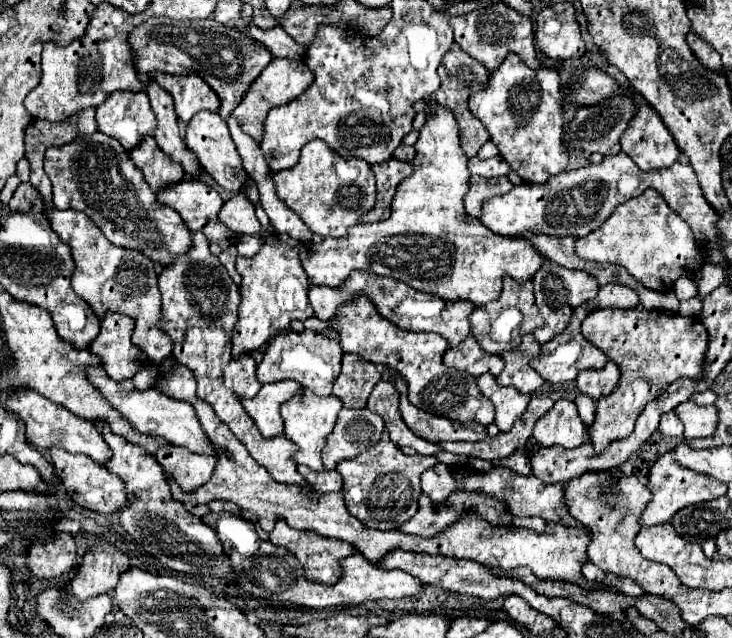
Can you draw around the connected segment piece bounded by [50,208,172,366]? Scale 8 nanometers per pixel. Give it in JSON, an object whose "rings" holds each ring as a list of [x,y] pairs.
{"rings":[[[56,210],[50,214],[52,230],[58,234],[62,242],[72,248],[72,258],[76,262],[72,274],[74,292],[86,300],[96,316],[102,320],[108,312],[120,312],[134,320],[132,342],[142,350],[146,360],[158,366],[162,360],[172,356],[172,340],[168,334],[156,328],[160,318],[160,292],[158,292],[158,274],[154,264],[138,250],[124,250],[120,246],[112,246],[102,232],[94,226],[94,222],[80,210]]]}

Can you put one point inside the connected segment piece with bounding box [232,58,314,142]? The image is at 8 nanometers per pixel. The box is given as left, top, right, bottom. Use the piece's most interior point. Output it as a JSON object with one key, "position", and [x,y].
{"position":[283,80]}

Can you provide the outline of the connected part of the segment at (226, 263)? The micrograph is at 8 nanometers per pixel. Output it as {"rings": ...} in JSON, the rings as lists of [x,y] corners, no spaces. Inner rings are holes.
{"rings":[[[230,246],[228,250],[224,250],[220,256],[220,262],[222,262],[222,266],[228,270],[228,274],[230,274],[230,278],[236,282],[236,284],[240,284],[240,274],[236,272],[236,258],[238,258],[238,252],[236,252],[236,246]]]}

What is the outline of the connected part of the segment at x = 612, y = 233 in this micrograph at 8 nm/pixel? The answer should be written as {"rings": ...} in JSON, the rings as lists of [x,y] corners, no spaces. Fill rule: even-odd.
{"rings":[[[654,188],[618,204],[612,218],[598,230],[576,240],[576,254],[584,260],[620,264],[642,286],[652,290],[672,290],[678,276],[694,278],[704,266],[704,254],[698,250],[690,226],[678,214],[668,210],[668,204]]]}

